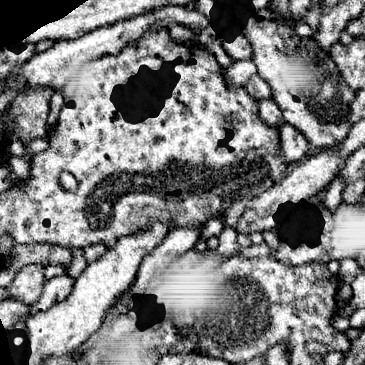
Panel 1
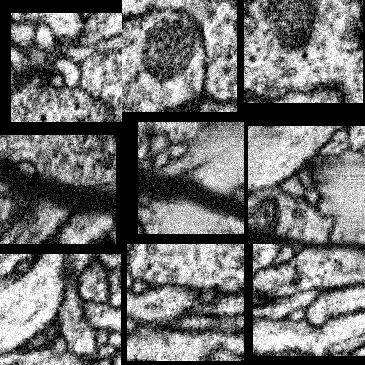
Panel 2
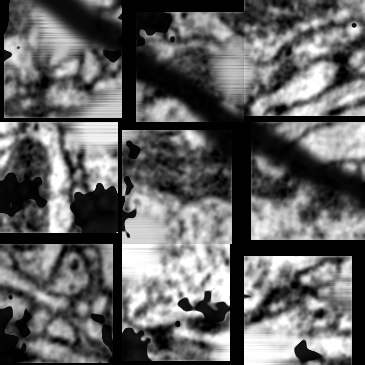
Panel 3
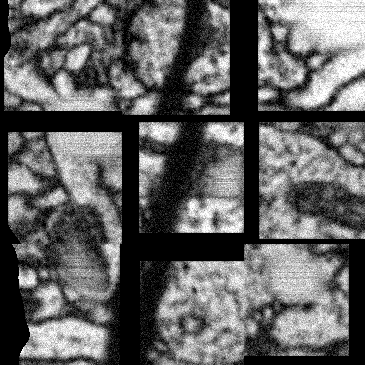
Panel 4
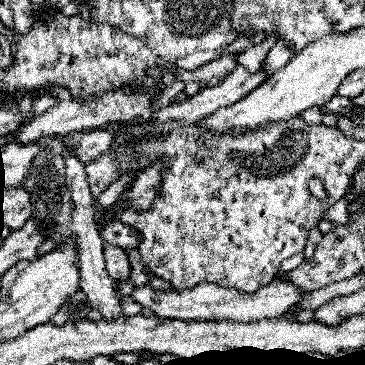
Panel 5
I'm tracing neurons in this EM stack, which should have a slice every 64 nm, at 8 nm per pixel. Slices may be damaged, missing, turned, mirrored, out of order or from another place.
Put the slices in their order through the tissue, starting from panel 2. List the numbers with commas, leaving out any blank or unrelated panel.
2, 5, 1, 3, 4

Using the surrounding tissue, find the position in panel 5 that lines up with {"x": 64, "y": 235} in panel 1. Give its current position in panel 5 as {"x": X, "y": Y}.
{"x": 334, "y": 134}

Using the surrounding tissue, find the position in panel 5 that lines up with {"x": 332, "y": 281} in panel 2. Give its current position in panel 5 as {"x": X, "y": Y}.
{"x": 346, "y": 279}

